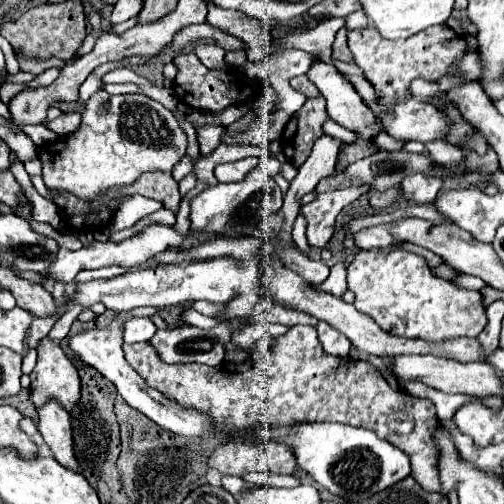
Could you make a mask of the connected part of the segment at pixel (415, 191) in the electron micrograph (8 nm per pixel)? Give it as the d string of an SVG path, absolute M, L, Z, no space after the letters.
M416 172L402 180L402 194L404 194L404 198L414 200L418 204L428 204L428 202L436 200L442 186L444 186L442 176Z

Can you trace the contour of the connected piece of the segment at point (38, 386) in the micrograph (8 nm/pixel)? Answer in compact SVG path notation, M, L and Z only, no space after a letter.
M48 336L38 342L36 352L38 362L30 374L30 400L36 406L42 406L48 398L58 398L58 402L70 410L78 402L78 370Z

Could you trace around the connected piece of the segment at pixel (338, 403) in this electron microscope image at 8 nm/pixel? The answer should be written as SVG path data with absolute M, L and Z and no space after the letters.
M292 326L284 336L274 338L274 344L260 356L240 364L224 362L222 366L204 366L204 364L166 364L154 352L150 342L136 342L136 344L122 344L126 362L146 380L150 388L158 388L166 398L178 402L180 406L194 408L206 414L218 430L226 436L226 442L218 446L212 456L208 456L208 466L220 470L224 476L246 476L250 472L272 472L272 474L296 474L296 456L286 444L266 444L256 438L258 428L290 428L300 422L340 422L350 426L360 426L366 430L376 432L378 438L388 440L396 448L408 454L412 464L412 478L424 490L438 492L438 472L434 472L434 442L430 442L430 428L434 428L434 408L430 408L428 400L412 398L404 390L392 390L386 380L378 380L374 372L352 366L342 358L330 356L324 352L316 328L314 326Z

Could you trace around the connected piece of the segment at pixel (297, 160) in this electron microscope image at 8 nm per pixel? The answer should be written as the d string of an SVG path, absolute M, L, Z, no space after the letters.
M316 96L316 98L308 98L304 106L286 124L280 144L286 160L294 168L300 168L306 162L306 158L310 156L310 148L324 134L322 126L326 120L328 114L326 114L324 98Z

